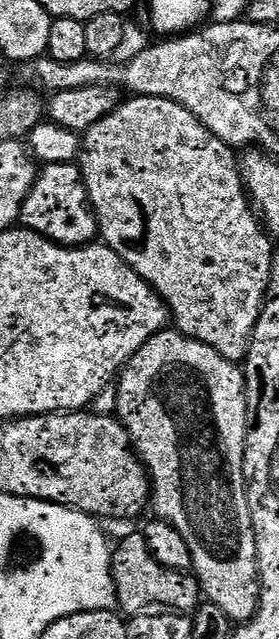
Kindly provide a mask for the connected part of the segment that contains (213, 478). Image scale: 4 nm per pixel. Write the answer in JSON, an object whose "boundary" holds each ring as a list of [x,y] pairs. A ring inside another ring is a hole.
{"boundary":[[[166,327],[155,334],[125,365],[119,374],[117,385],[117,410],[115,416],[121,422],[121,426],[129,433],[129,440],[141,462],[149,471],[151,482],[151,509],[156,520],[171,523],[183,535],[187,547],[191,550],[193,560],[192,572],[201,584],[202,594],[207,601],[219,607],[224,615],[227,615],[233,623],[250,621],[257,613],[261,602],[261,568],[257,562],[257,536],[255,527],[251,523],[251,511],[249,510],[249,496],[245,490],[245,440],[249,430],[249,408],[245,398],[245,374],[242,366],[236,361],[229,361],[215,347],[207,347],[207,343],[199,343],[199,339],[191,339],[187,335],[178,333],[176,328]]]}

